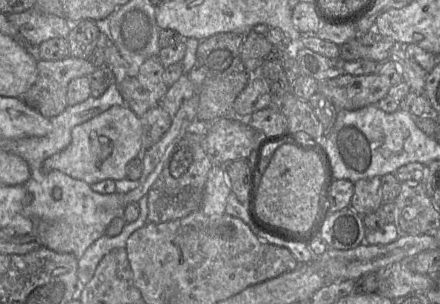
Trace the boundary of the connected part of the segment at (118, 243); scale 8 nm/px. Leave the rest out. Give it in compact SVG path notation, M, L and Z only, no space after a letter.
M147 195L139 201L140 213L135 222L126 223L120 234L115 237L102 235L94 241L78 259L78 280L80 287L86 285L93 277L102 258L114 249L125 248L129 236L147 223Z

